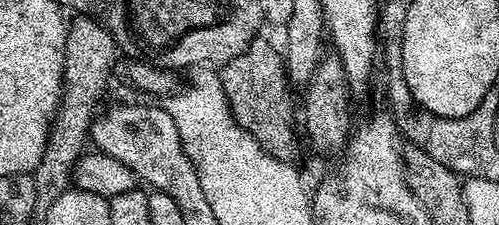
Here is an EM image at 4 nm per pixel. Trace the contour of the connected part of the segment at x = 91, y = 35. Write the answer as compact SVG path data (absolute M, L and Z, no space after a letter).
M90 16L75 17L78 19L72 22L66 35L66 73L62 105L56 116L56 128L51 129L42 163L32 172L34 186L38 189L38 201L43 207L52 205L65 190L71 189L74 164L88 146L91 123L96 114L94 105L105 96L110 73L114 70L114 61L120 58L118 43L114 41L109 29L103 23L101 26L86 17Z

